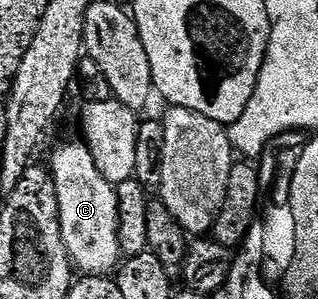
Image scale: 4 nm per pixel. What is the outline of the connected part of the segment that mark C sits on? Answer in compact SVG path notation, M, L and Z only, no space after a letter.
M82 142L56 149L48 163L48 171L56 182L60 230L71 265L87 276L110 276L123 259L118 237L117 187L104 178L89 148Z

